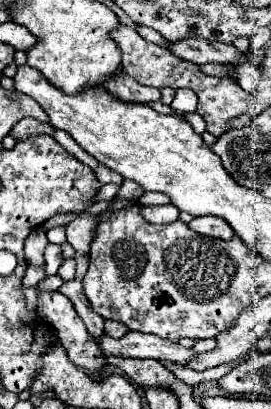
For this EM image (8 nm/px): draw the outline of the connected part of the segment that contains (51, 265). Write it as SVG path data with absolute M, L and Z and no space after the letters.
M47 244L47 248L45 248L45 272L47 272L47 276L57 274L61 264L63 264L61 248L57 244Z

